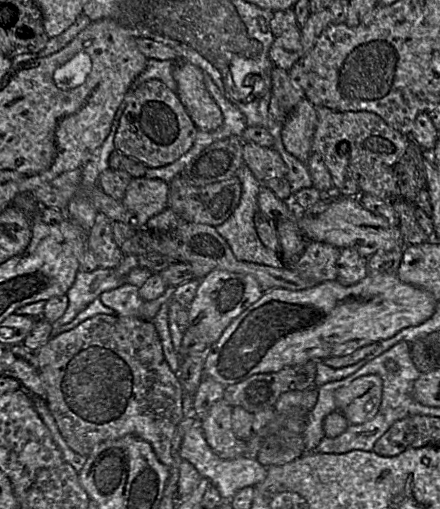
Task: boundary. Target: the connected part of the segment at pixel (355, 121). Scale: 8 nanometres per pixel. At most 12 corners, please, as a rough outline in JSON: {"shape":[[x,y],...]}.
{"shape":[[317,108],[313,150],[335,190],[357,157],[393,167],[407,135],[368,111]]}

